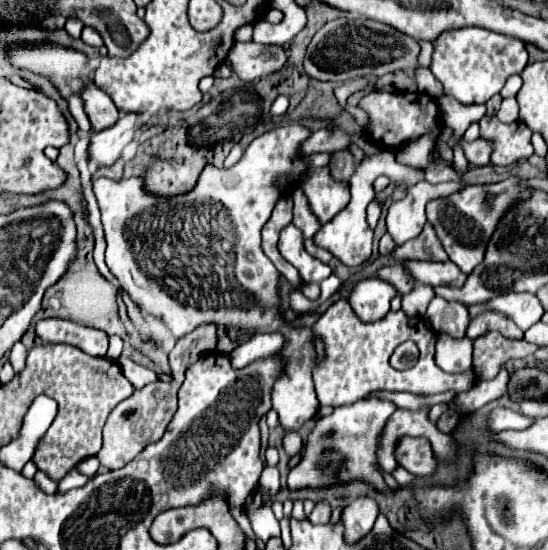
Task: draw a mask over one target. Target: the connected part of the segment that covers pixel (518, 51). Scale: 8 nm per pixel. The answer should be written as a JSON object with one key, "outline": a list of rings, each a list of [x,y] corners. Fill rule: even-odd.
{"outline":[[[478,26],[446,30],[432,40],[432,46],[430,70],[444,86],[444,94],[460,104],[486,104],[494,94],[500,94],[508,76],[520,74],[528,64],[528,52],[522,40]]]}

